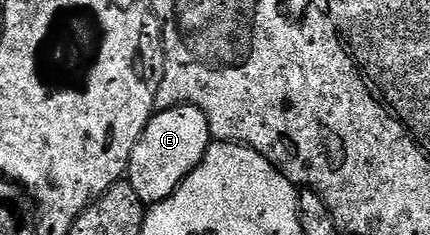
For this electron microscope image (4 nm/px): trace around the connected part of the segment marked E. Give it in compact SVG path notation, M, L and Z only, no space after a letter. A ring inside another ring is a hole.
M172 106L166 110L157 110L150 118L143 136L139 136L139 144L135 144L135 152L131 152L127 180L135 192L139 192L139 200L146 204L167 200L181 187L181 181L201 163L203 156L209 151L211 139L207 116L197 106Z

